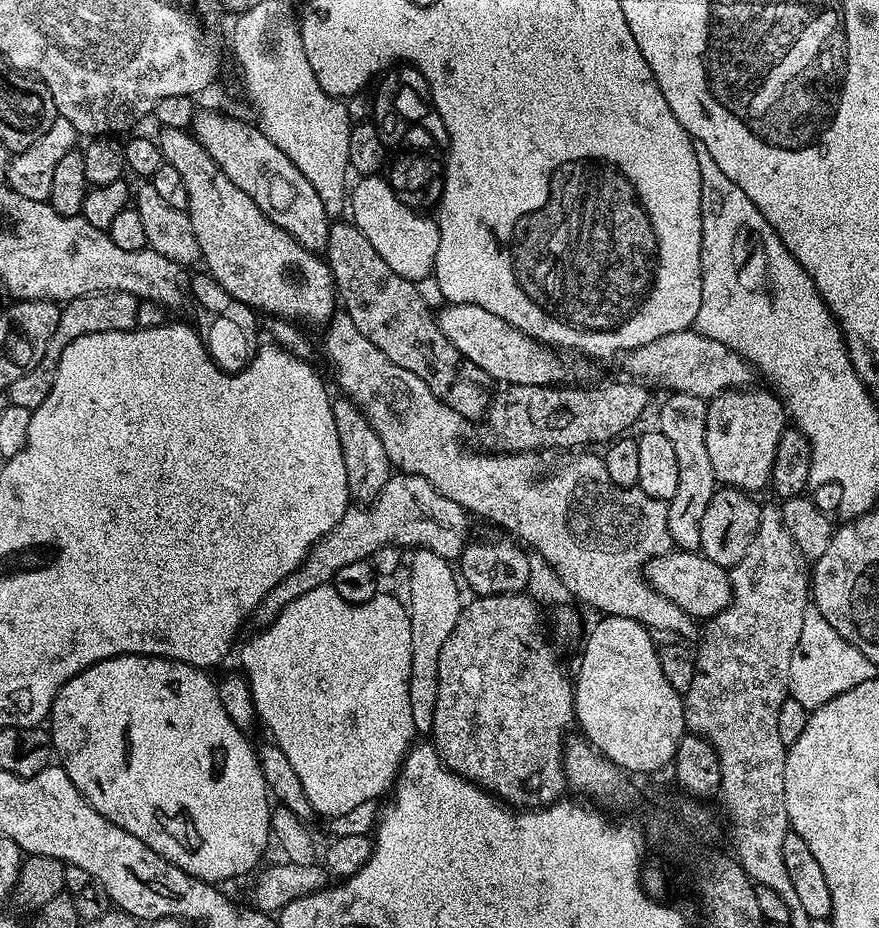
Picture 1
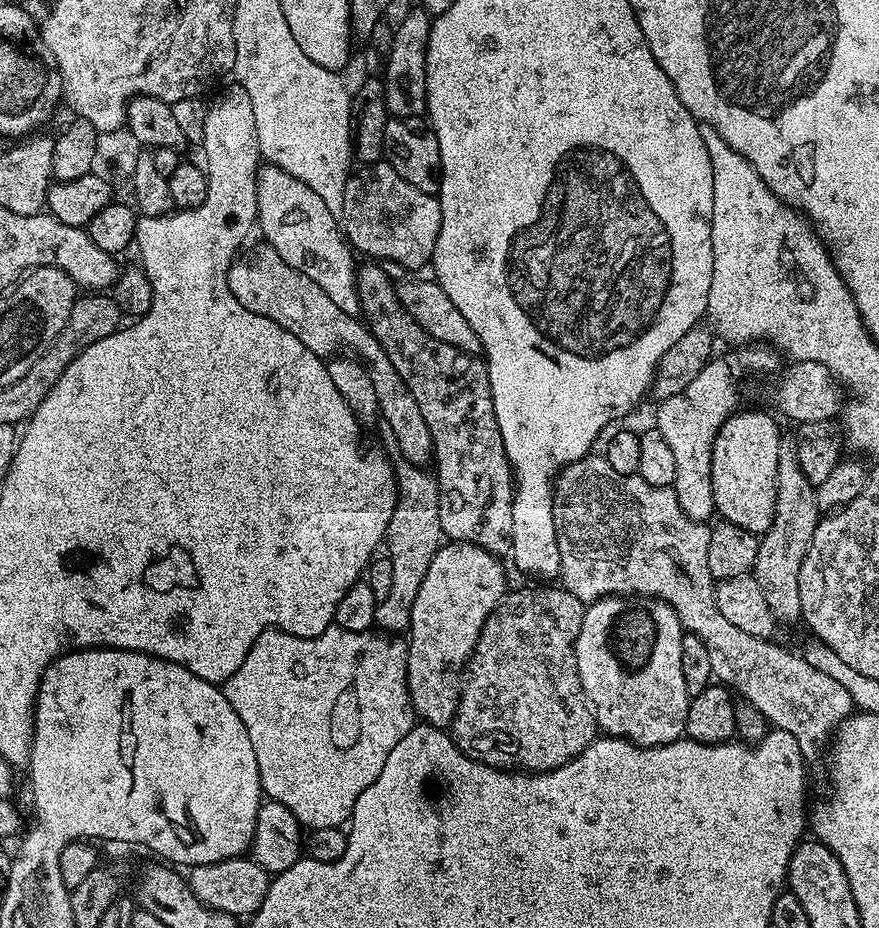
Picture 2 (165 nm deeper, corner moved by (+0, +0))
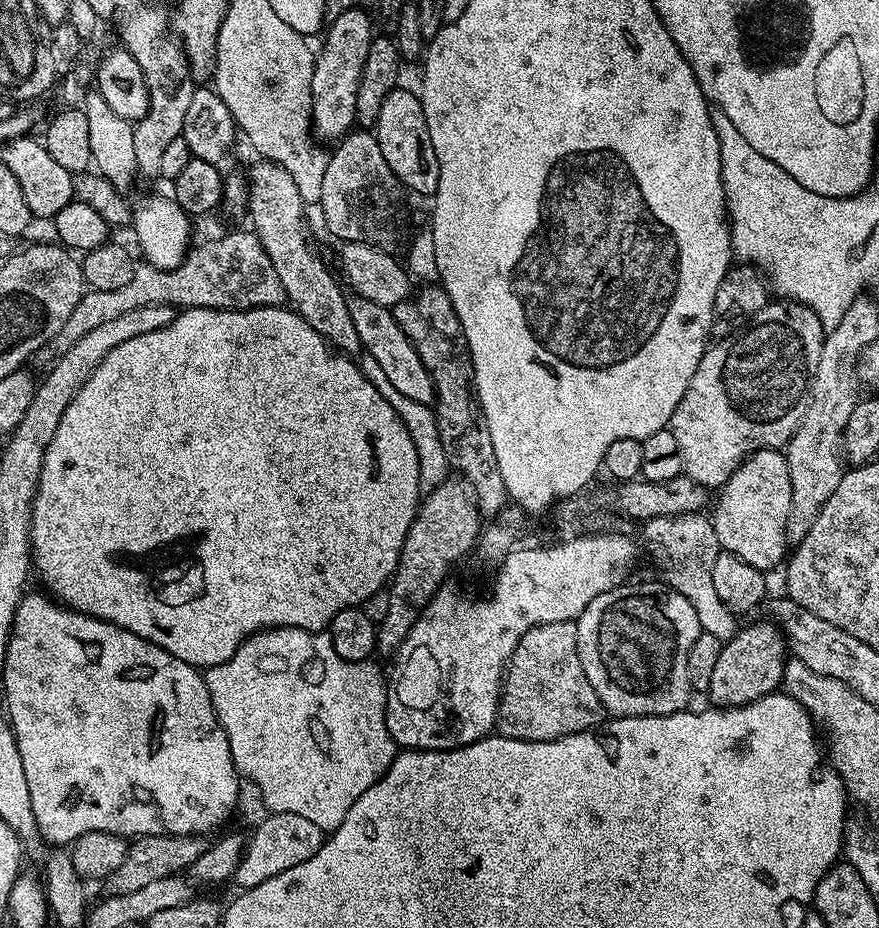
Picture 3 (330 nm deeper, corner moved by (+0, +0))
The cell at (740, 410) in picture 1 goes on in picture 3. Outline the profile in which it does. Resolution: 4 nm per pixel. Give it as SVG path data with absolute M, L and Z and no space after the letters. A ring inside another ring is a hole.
M779 448L751 452L730 474L717 496L720 497L715 497L710 519L721 549L761 570L776 568L780 563L781 567L790 552L790 470L784 452Z

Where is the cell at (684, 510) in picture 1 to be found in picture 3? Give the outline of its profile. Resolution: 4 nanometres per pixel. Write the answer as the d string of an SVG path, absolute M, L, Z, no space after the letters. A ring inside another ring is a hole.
M770 302L749 324L744 325L731 336L717 339L705 351L702 362L698 362L698 370L694 370L694 378L690 378L690 386L686 390L686 394L682 394L682 400L678 402L678 406L674 410L670 425L674 438L678 438L678 450L682 454L682 462L684 463L683 475L688 476L694 482L698 482L703 488L719 490L728 481L730 474L734 474L734 470L738 470L740 463L751 452L757 452L763 448L783 449L787 445L788 439L794 434L794 430L798 430L798 422L802 422L802 414L806 414L808 391L812 385L814 370L818 370L818 358L822 354L825 332L825 326L818 318L818 314L814 314L814 310L810 310L806 305L795 302Z

